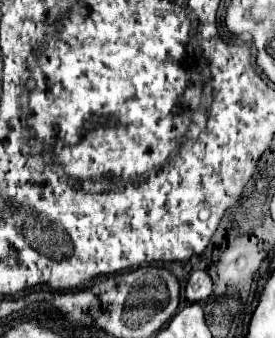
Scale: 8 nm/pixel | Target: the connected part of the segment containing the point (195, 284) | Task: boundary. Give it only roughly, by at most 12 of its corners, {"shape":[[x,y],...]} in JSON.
{"shape":[[194,271],[186,283],[186,299],[204,301],[212,293],[206,271]]}

